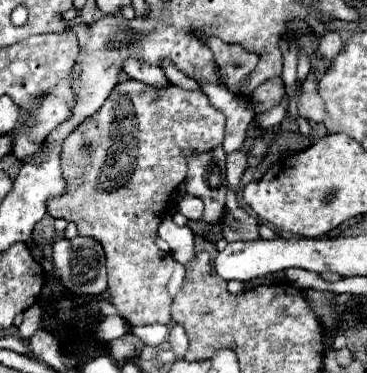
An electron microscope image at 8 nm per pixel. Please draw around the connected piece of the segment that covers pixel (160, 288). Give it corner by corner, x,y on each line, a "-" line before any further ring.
123,79
97,115
85,119
67,139
61,155
69,191
49,201
49,215
73,221
81,235
97,239
107,255
109,295
117,313
129,325
169,325
171,295
167,281
173,273
173,257
155,247
157,227
161,223
173,196
173,191
185,179
185,157
189,153
209,151
223,143
225,115
217,111
203,91
185,91
171,85
165,91
155,91
139,81

